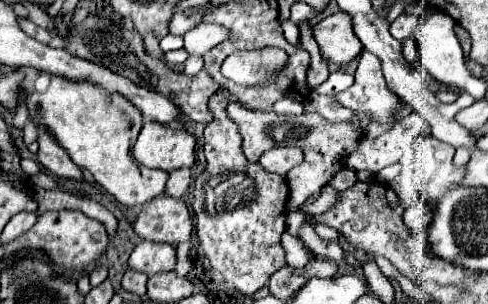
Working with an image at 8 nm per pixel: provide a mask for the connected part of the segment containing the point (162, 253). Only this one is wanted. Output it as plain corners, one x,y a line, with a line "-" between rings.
142,241
134,247
128,259
128,267
146,275
156,275
162,271
172,271
176,265
176,251
166,243

